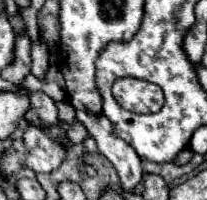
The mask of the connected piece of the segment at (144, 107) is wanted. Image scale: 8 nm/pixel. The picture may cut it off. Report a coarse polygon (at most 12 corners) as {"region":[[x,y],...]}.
{"region":[[117,79],[115,101],[133,113],[155,113],[165,95],[143,79]]}

